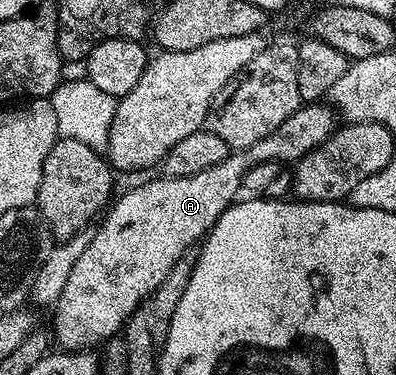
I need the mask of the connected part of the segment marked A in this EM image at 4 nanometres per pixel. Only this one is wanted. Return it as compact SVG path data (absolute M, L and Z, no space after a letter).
M321 102L302 105L285 124L265 136L265 140L228 153L227 158L213 164L213 168L193 172L188 178L158 176L152 182L133 187L120 198L118 195L106 211L107 219L105 214L98 223L99 231L91 234L89 248L85 248L77 264L73 264L73 272L69 272L69 280L65 280L65 288L54 304L55 338L59 346L64 351L86 351L114 339L131 314L150 299L157 284L169 276L169 268L173 268L184 252L192 249L240 197L243 174L259 162L297 162L335 132L335 118L330 105Z

